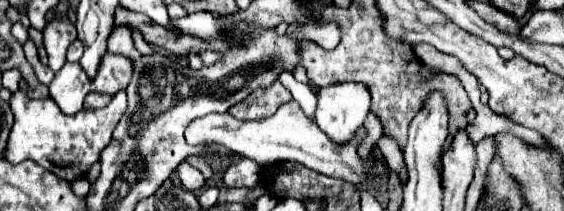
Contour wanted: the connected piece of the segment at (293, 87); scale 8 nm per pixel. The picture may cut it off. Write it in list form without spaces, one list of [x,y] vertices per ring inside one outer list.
[[[287,71],[279,75],[279,81],[281,81],[289,91],[291,91],[293,99],[301,105],[303,113],[305,113],[305,115],[309,115],[309,117],[313,117],[315,107],[317,107],[317,97],[309,91],[309,87],[307,87],[307,85],[303,85],[303,83],[299,83],[299,81],[295,81],[295,79],[293,79],[293,75],[291,75],[291,73],[287,73]]]

